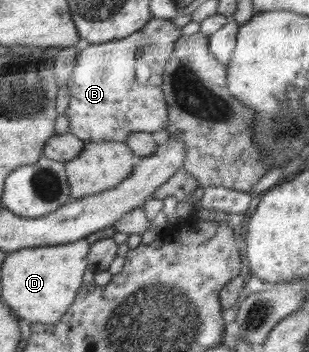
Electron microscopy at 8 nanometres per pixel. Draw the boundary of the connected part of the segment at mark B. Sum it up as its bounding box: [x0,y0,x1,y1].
[65,19,181,143]

